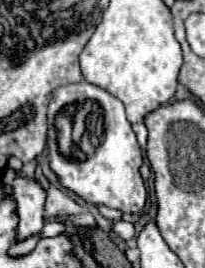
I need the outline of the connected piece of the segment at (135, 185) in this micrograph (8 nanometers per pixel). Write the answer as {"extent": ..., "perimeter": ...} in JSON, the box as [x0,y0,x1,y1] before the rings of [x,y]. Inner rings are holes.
{"extent":[48,81,146,215],"perimeter":[[[86,81],[64,85],[64,87],[58,87],[54,91],[54,97],[52,97],[50,107],[48,107],[48,153],[50,153],[50,167],[58,175],[60,183],[66,189],[74,191],[78,197],[82,197],[86,203],[108,205],[108,207],[120,209],[122,213],[136,213],[136,215],[142,213],[142,209],[146,205],[146,187],[142,183],[138,169],[140,169],[144,157],[142,157],[140,145],[136,141],[136,135],[126,119],[122,101],[118,101],[108,91],[104,91],[96,85],[90,85]],[[84,101],[96,101],[102,107],[106,131],[104,131],[104,139],[96,147],[94,155],[86,157],[84,161],[78,161],[78,159],[68,159],[60,153],[58,131],[54,127],[54,119],[66,105],[84,103]]]}

